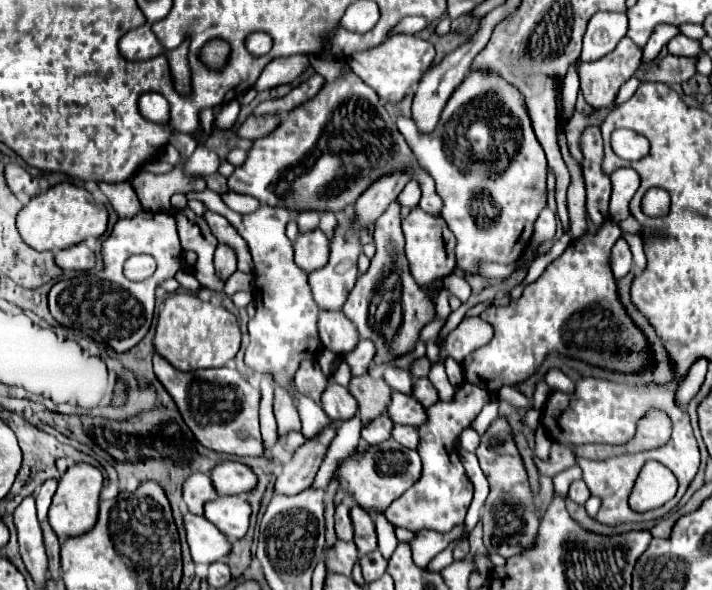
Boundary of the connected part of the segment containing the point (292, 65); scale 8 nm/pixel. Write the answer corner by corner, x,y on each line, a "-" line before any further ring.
296,54
296,56
288,56
288,58
274,58
262,70
262,74
256,82
256,90
262,92
262,90
274,88
278,84
288,84
294,78
298,78
306,66
308,66
308,56
304,56
304,54

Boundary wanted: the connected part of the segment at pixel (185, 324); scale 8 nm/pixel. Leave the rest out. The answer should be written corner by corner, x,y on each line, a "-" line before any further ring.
172,294
164,300
164,308
158,314
154,352
168,360
180,372
192,372
202,368
220,368
232,360
240,348
240,328
236,316
222,306
202,302
194,294

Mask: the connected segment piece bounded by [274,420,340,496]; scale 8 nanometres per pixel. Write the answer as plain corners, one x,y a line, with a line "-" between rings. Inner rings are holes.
332,420
332,426
328,426
328,430
324,430
324,434
306,440
294,452
292,460
282,464
282,470
278,472
276,482
274,482
274,494
296,496
312,484
312,480
328,452
328,446
338,432
338,426
340,426
340,422

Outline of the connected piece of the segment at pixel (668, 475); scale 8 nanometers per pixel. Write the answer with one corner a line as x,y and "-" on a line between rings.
646,462
632,488
628,504
636,512
648,512
666,504
676,494
676,476
660,462

